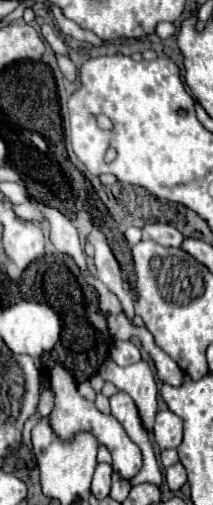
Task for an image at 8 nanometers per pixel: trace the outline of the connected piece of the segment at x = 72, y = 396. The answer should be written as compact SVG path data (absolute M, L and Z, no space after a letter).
M63 365L51 367L51 369L49 369L49 377L51 377L51 379L49 379L49 385L51 385L51 393L53 393L53 403L55 403L55 407L53 407L53 411L49 413L47 421L49 421L51 429L55 431L55 435L57 435L61 441L69 443L69 441L73 441L73 437L75 437L77 433L93 433L93 437L97 439L97 443L99 443L99 445L105 445L105 447L111 451L111 457L113 457L111 467L113 467L113 471L119 473L121 479L131 481L131 479L139 473L143 461L141 461L141 451L139 451L139 447L125 435L125 431L123 431L123 427L119 425L119 421L117 421L113 415L103 415L103 413L99 413L91 401L87 401L85 397L81 397L79 391L77 391L77 383L75 383L71 371L67 371Z

